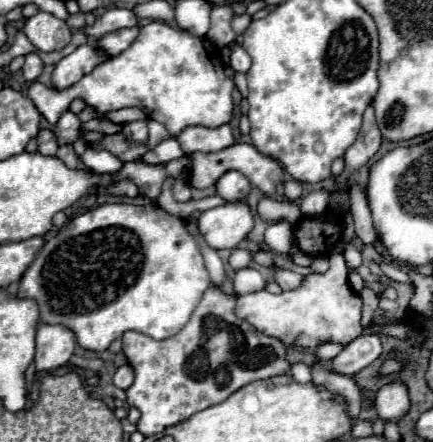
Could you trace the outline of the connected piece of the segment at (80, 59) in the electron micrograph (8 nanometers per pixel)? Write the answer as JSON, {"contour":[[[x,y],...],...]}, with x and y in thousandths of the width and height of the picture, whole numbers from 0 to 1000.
{"contour":[[[187,102],[127,147],[118,188],[127,201],[155,201],[173,192],[192,170],[210,165],[215,152],[224,152],[233,138],[242,138],[242,129],[215,102]]]}

